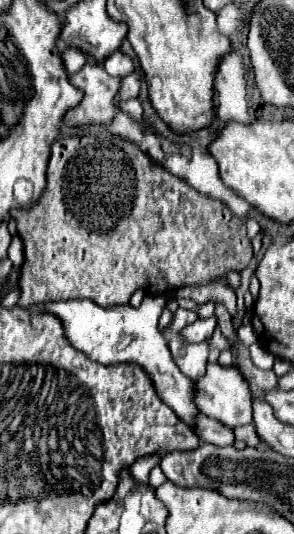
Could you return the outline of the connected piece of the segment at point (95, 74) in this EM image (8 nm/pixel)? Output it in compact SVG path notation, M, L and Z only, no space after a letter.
M86 64L80 72L70 76L70 84L80 88L84 92L84 98L64 114L62 122L66 126L106 124L118 112L114 98L120 88L120 78L108 76L102 66Z

